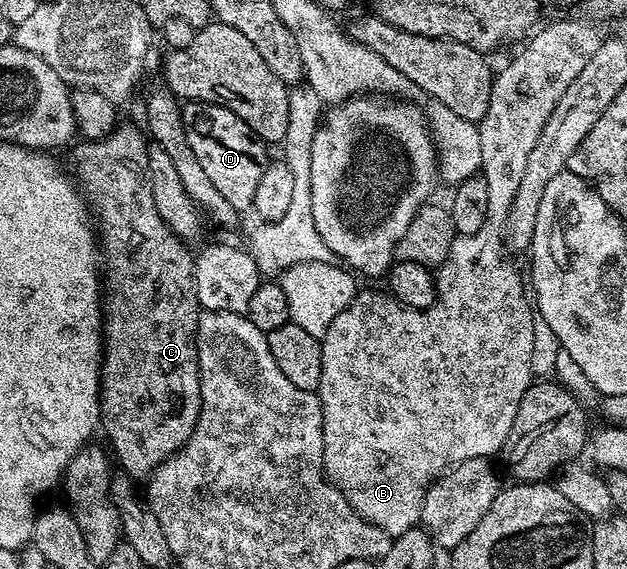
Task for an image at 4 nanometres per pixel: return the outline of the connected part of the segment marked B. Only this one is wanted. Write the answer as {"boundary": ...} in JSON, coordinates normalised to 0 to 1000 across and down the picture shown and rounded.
{"boundary":[[[906,32],[901,39],[887,39],[882,46],[871,47],[869,53],[860,53],[856,51],[841,69],[842,83],[799,130],[796,125],[786,135],[781,190],[775,190],[775,204],[762,216],[769,246],[766,306],[775,316],[777,329],[774,392],[754,413],[729,411],[727,420],[718,429],[718,443],[711,457],[694,476],[695,531],[678,545],[662,545],[641,536],[633,524],[627,524],[624,515],[611,508],[609,511],[576,508],[561,525],[561,533],[545,548],[539,548],[539,555],[533,555],[533,569],[520,576],[520,591],[510,596],[514,675],[507,698],[514,717],[514,759],[517,761],[517,838],[545,865],[545,872],[552,872],[565,900],[576,903],[581,916],[589,917],[592,924],[609,928],[617,938],[627,942],[648,935],[671,916],[670,902],[676,891],[679,865],[703,833],[734,812],[751,805],[783,807],[785,798],[794,796],[796,791],[799,796],[805,789],[813,766],[813,752],[820,745],[820,731],[826,724],[826,710],[833,710],[833,696],[845,684],[852,670],[845,626],[852,626],[852,562],[856,554],[839,515],[837,490],[836,496],[829,490],[821,464],[804,448],[804,425],[797,417],[802,415],[804,395],[810,390],[810,367],[820,359],[825,360],[826,322],[833,318],[839,281],[845,276],[852,253],[858,253],[858,239],[864,239],[864,225],[871,225],[871,211],[877,211],[877,197],[884,197],[890,176],[896,176],[903,155],[909,155],[922,127],[935,120],[941,98],[954,91],[960,72],[960,58],[957,60],[954,47],[936,46],[935,40],[923,39],[919,32]]]}

